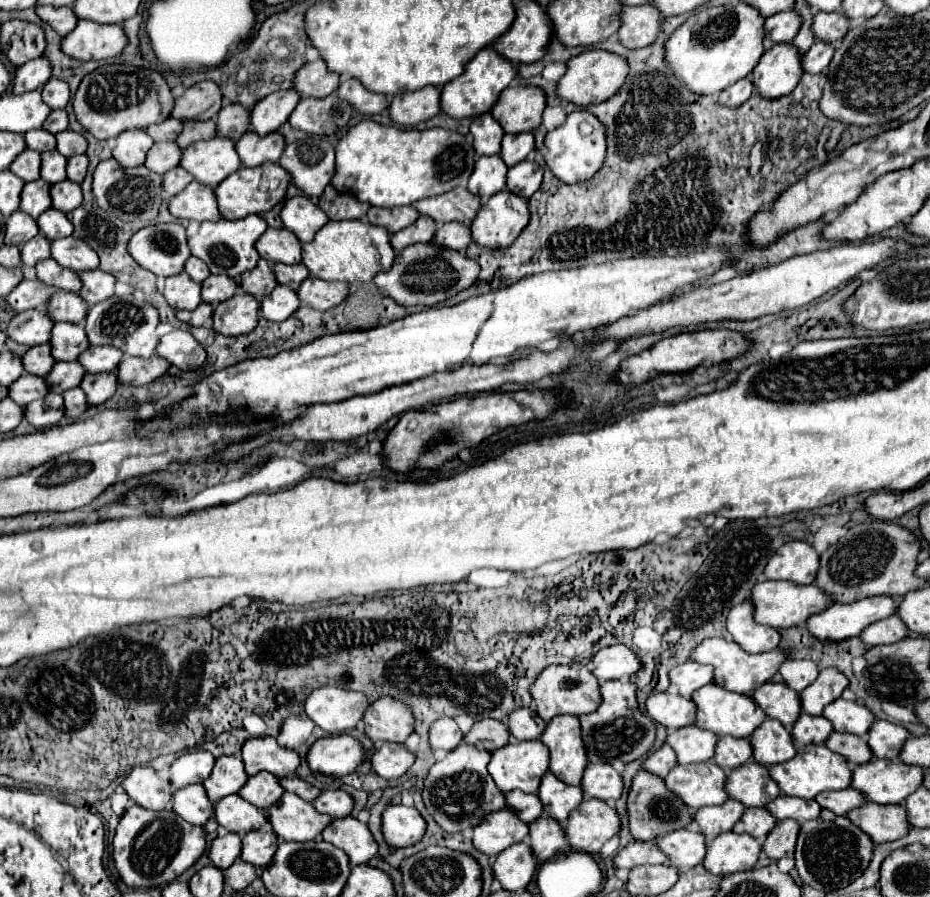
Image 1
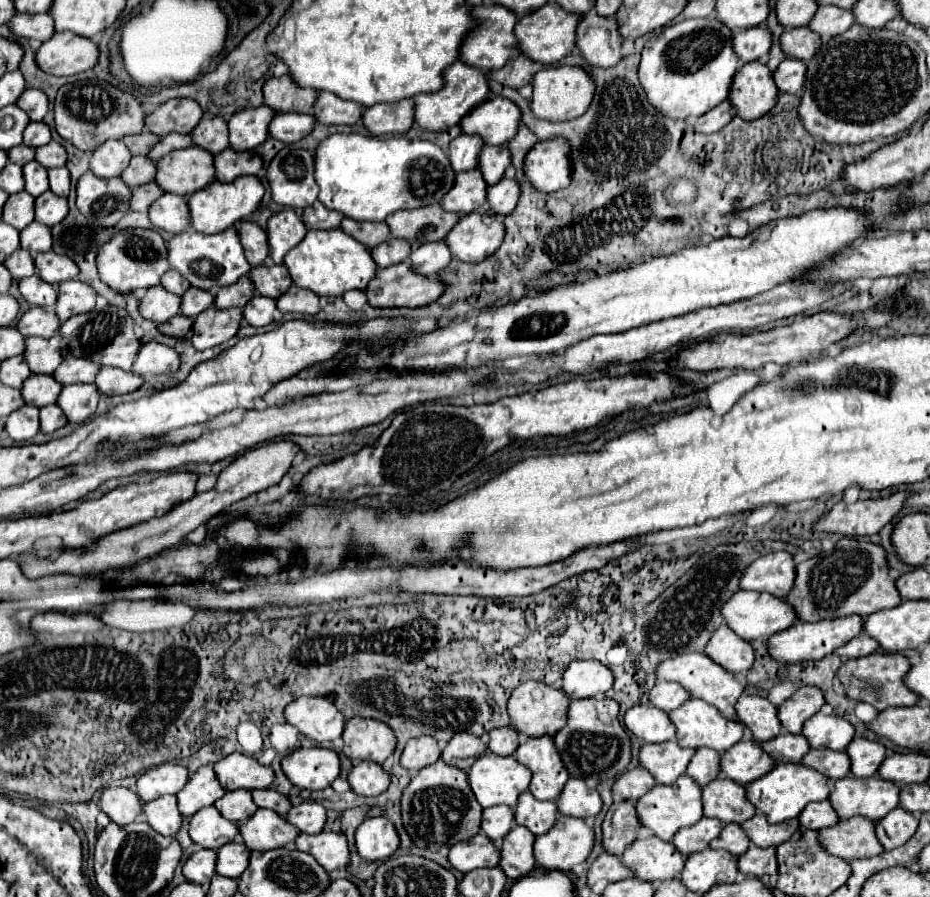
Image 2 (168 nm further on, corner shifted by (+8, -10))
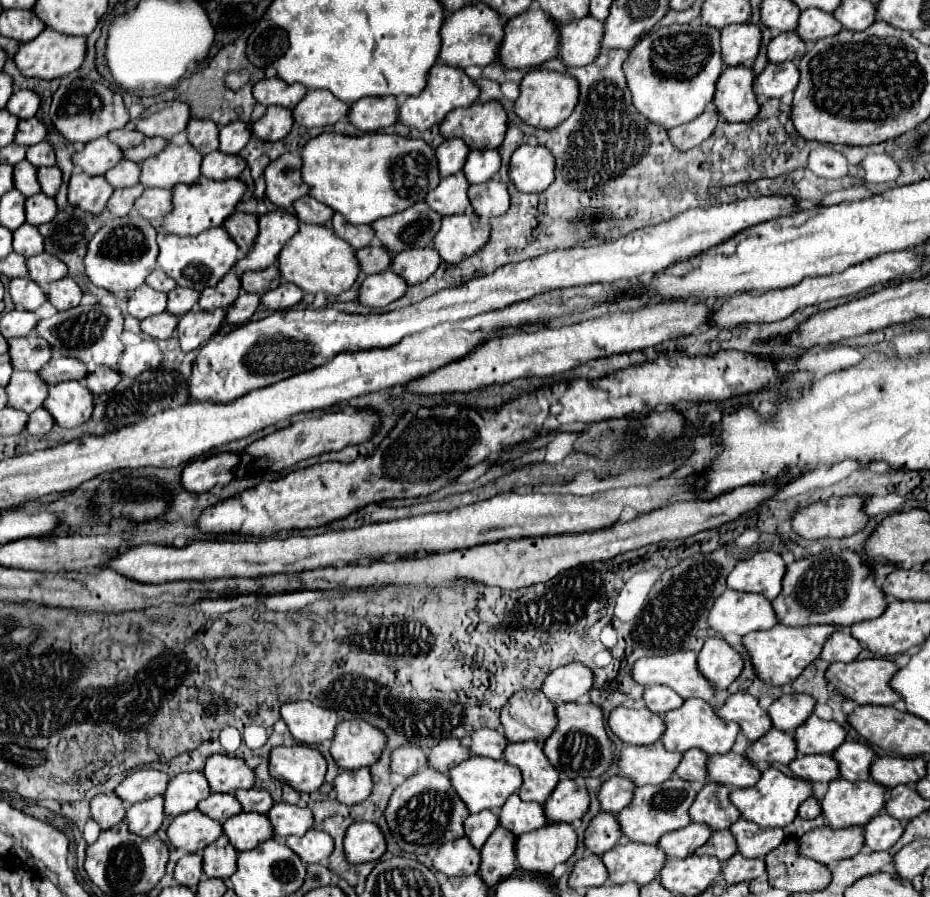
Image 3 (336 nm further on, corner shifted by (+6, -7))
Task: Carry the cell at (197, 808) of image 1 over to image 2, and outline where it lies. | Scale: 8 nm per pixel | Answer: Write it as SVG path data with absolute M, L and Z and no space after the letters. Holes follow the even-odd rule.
M163 795L155 801L149 801L143 805L145 821L155 829L159 835L175 835L181 827L181 813L177 809L175 795Z

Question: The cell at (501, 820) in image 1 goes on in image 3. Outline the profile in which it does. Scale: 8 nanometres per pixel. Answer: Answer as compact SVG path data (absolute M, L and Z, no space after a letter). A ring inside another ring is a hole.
M467 836L445 842L433 858L435 868L445 876L469 876L479 870L481 852L469 842Z

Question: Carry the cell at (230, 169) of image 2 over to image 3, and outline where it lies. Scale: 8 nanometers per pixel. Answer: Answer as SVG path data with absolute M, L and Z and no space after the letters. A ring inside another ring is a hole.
M219 150L207 154L201 164L201 172L211 180L237 178L245 168L247 168L247 160L243 160L239 154L223 154Z

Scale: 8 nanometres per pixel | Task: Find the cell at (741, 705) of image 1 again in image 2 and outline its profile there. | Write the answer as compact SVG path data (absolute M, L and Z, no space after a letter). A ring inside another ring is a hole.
M687 699L679 709L669 713L677 727L675 741L679 747L711 747L719 753L731 749L743 737L743 725L723 719L715 707L701 699Z

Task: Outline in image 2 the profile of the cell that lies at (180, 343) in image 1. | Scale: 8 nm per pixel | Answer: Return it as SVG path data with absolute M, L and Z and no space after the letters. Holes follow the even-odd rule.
M157 341L143 343L139 349L139 355L133 363L133 371L143 377L159 375L159 373L175 373L177 369L179 369L177 351L167 347L165 343L157 343Z

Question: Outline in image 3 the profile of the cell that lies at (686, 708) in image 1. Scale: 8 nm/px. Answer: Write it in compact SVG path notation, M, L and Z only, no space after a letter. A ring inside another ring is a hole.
M617 706L609 714L609 726L627 744L653 744L661 740L661 734L665 732L663 718L645 706Z

